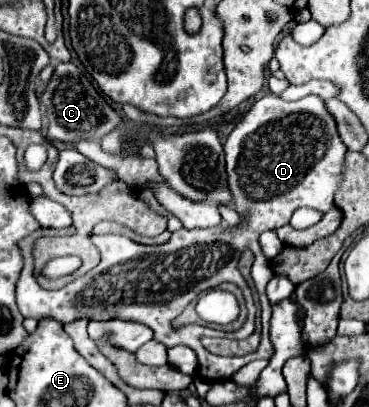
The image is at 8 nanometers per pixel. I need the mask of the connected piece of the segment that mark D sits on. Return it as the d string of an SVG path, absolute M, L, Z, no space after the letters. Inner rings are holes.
M276 94L262 96L250 112L236 124L232 134L224 142L228 184L234 196L234 208L244 216L244 222L236 228L226 228L216 242L208 244L204 230L176 230L170 240L158 246L136 244L126 236L118 234L92 234L92 244L100 250L100 264L86 272L82 278L66 284L60 290L44 290L34 278L34 256L32 248L42 234L74 234L74 228L42 228L20 242L24 254L24 270L16 286L16 302L24 318L52 318L62 324L72 320L112 320L122 318L128 322L140 322L154 332L154 340L164 346L184 344L192 348L198 356L198 376L208 382L228 380L244 364L256 358L270 358L274 346L270 342L270 306L262 304L262 342L254 354L240 358L214 356L202 345L202 336L217 329L200 325L186 325L180 330L170 328L170 322L186 308L202 288L214 288L222 282L234 282L242 278L238 272L238 260L244 250L260 256L258 236L266 230L276 230L288 224L290 216L298 208L314 208L318 212L328 212L334 206L334 192L338 190L344 176L344 158L348 148L344 146L336 122L328 110L324 110L324 100L318 96L306 96L296 102L286 102Z

